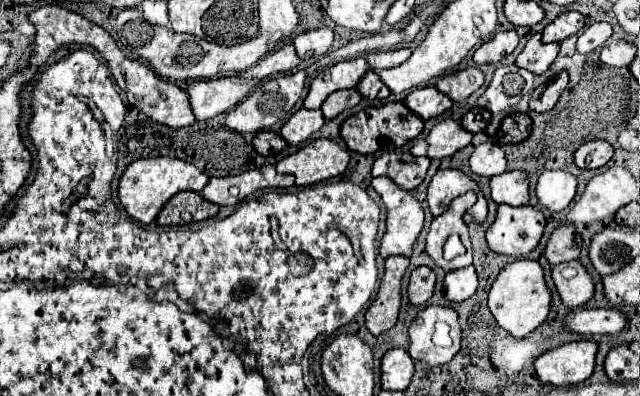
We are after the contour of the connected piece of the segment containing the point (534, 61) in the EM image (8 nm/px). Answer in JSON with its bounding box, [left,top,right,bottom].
[516,33,558,75]

